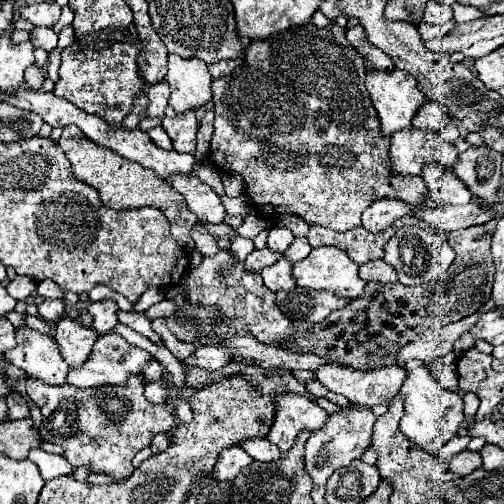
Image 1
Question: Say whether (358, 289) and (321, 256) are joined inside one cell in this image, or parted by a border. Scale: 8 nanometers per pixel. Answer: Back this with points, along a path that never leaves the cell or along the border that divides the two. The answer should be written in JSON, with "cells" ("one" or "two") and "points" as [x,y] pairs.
{"cells":"one","points":[[338,269]]}

